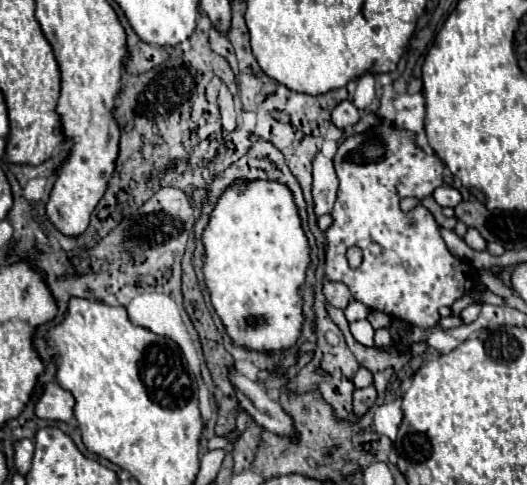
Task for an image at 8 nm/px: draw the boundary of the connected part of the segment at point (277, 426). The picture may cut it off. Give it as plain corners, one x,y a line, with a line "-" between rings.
230,369
230,381
234,385
240,409
244,409
258,425
278,435
294,435
292,417
280,407
278,401
272,401
264,387
246,375

